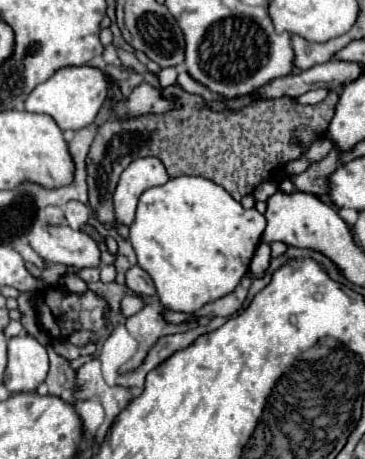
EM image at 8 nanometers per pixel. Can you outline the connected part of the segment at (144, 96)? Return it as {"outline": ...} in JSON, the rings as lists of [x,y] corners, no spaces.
{"outline":[[[140,84],[134,88],[128,100],[120,102],[116,106],[116,116],[118,118],[128,118],[128,116],[138,116],[138,114],[160,114],[166,110],[172,110],[176,104],[172,100],[166,100],[162,96],[160,88],[154,88],[150,84]]]}

